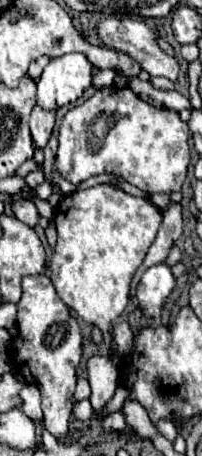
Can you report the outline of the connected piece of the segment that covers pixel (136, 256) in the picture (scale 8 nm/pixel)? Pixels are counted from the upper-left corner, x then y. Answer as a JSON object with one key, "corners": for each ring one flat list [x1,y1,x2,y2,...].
{"corners":[[107,183,75,191,55,209,57,245,49,263,51,281,65,305,87,323,99,327,115,367,121,367,123,355,113,351,111,323,127,307,133,275,143,263,159,225,161,211,153,203,131,197]]}

